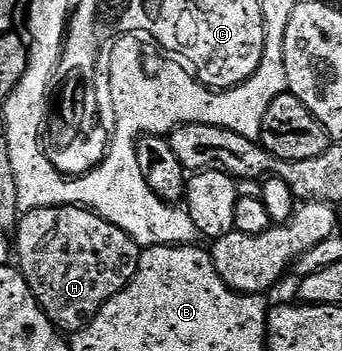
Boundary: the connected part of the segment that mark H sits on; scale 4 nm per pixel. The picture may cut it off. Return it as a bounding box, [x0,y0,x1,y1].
[18,206,142,332]

